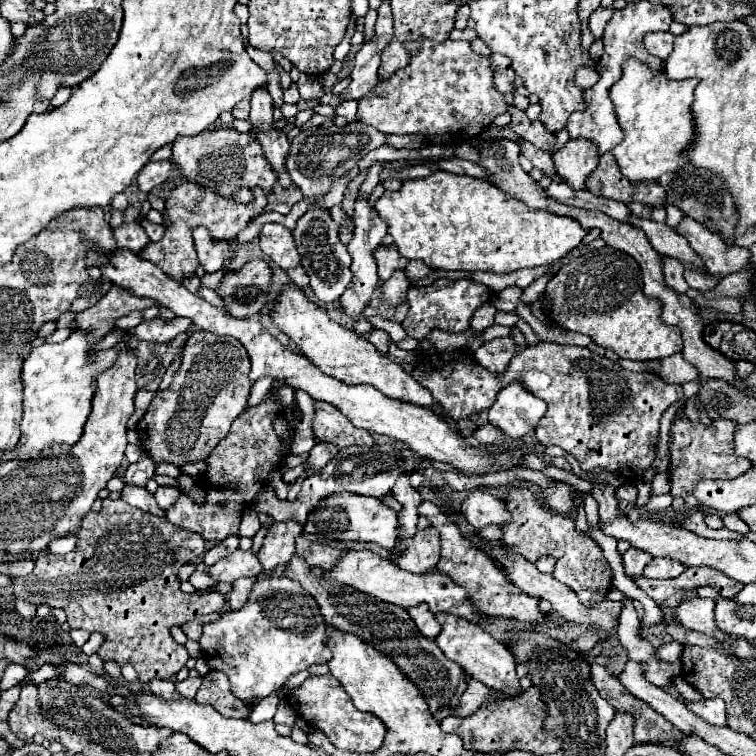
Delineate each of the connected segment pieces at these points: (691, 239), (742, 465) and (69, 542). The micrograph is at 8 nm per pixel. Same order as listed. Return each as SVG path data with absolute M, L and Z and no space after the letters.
M685 216L683 222L677 226L679 234L685 234L689 246L701 256L701 260L707 266L707 272L713 276L729 276L735 272L743 272L749 268L749 258L751 252L747 248L739 248L739 246L731 246L731 250L727 250L725 242L721 240L721 236L711 234L701 222L695 222L693 218Z
M683 412L675 414L669 432L669 480L671 480L671 496L683 498L691 510L705 510L703 504L695 498L693 490L703 480L719 480L719 478L737 478L753 464L747 458L739 458L733 454L731 445L736 431L735 422L719 418L713 420L711 426L701 422L691 422Z
M76 536L57 538L49 543L48 550L56 555L65 555L69 553L76 545Z

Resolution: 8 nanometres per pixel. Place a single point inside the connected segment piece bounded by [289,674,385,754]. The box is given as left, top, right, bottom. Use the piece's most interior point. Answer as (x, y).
(322, 699)

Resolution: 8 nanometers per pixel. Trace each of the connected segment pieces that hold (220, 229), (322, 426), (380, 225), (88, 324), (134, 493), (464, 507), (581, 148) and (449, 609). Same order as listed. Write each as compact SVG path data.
M185 182L177 188L171 190L169 198L165 200L165 212L163 212L163 226L165 226L165 234L159 242L149 242L141 252L139 258L149 260L157 266L167 266L167 274L175 280L175 282L183 282L185 278L195 276L195 270L199 266L199 258L197 258L197 250L195 250L195 242L193 242L193 230L197 226L203 226L209 230L211 238L215 242L219 240L233 240L241 230L245 230L249 226L249 222L259 216L265 206L267 206L267 196L263 192L263 188L255 186L253 190L253 200L247 204L239 204L231 198L223 198L195 182Z
M315 400L313 432L317 442L331 442L337 448L351 446L351 444L375 446L375 440L367 430L355 428L333 404L321 400Z
M365 196L365 198L357 198L357 202L355 202L355 212L353 212L353 218L351 218L351 220L353 220L353 224L355 224L355 230L353 230L353 238L351 238L351 242L347 244L347 248L349 248L349 254L351 254L351 258L353 258L353 262L351 262L353 280L351 280L351 284L347 286L347 290L343 292L343 296L341 296L341 306L343 306L343 310L345 310L347 316L355 318L355 316L361 314L363 306L369 304L369 300L371 300L371 296L373 296L373 292L375 292L375 286L377 286L377 282L379 282L377 260L375 260L373 252L375 252L377 246L381 246L383 236L387 234L387 222L379 220L377 212L369 208L367 196Z
M113 286L109 294L105 294L95 306L83 310L75 322L81 330L87 330L89 334L95 334L95 338L101 338L103 334L107 334L107 330L113 328L113 322L117 318L133 310L143 310L151 306L157 306L157 302L151 298L139 298L131 294L131 290Z
M125 486L123 492L121 492L121 498L129 504L129 506L135 506L135 508L141 508L145 512L151 512L155 516L165 516L165 510L161 510L153 498L151 492L147 492L145 488L139 488L139 486Z
M473 490L467 494L467 498L461 504L461 514L475 530L481 530L487 524L509 522L509 514L503 502L491 496L489 492L481 492L481 490Z
M571 138L563 148L553 152L555 172L569 186L585 188L585 178L595 170L599 156L595 142L589 142L587 138Z
M351 550L351 552L341 554L337 564L331 570L323 570L321 578L325 582L337 582L343 586L351 586L377 600L391 602L391 604L397 604L403 608L415 606L419 602L427 602L429 610L433 614L439 614L439 612L455 614L455 616L463 616L471 622L477 622L481 618L481 614L475 614L471 602L467 602L467 592L463 588L455 586L455 582L451 582L451 578L447 578L445 574L439 574L439 570L431 570L427 574L413 574L413 572L393 566L387 558L381 558L369 550L361 550L361 552Z

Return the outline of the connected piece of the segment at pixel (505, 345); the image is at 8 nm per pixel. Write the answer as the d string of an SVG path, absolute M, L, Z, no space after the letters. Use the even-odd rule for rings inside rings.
M501 336L493 338L489 342L483 342L475 350L475 360L489 368L491 372L499 372L507 368L507 362L519 352L519 346L515 344L513 336Z

